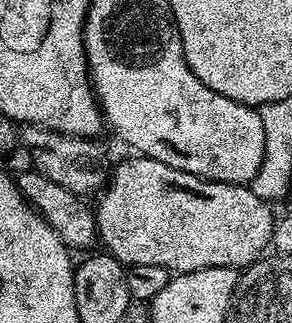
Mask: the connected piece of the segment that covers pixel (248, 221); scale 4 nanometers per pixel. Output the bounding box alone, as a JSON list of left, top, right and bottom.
[95,157,275,273]

